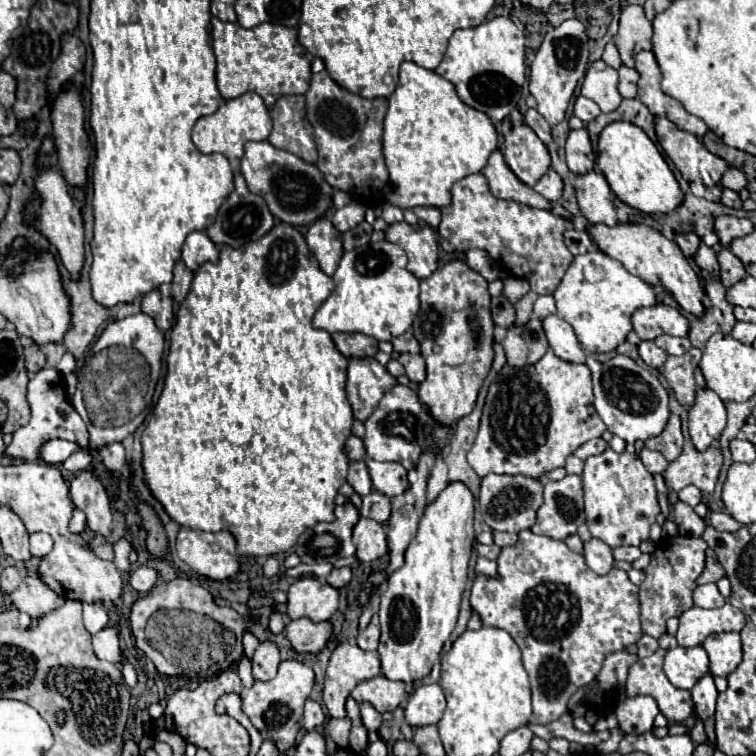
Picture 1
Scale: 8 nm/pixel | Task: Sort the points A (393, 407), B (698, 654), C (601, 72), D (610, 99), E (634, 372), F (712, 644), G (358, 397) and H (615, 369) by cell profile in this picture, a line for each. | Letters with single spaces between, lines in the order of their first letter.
A
B
C D
E H
F
G

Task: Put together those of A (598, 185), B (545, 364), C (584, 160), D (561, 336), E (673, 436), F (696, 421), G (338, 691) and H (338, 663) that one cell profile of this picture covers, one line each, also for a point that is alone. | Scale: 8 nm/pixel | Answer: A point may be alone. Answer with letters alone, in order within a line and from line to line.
A
B
C
D
E
F
G H

